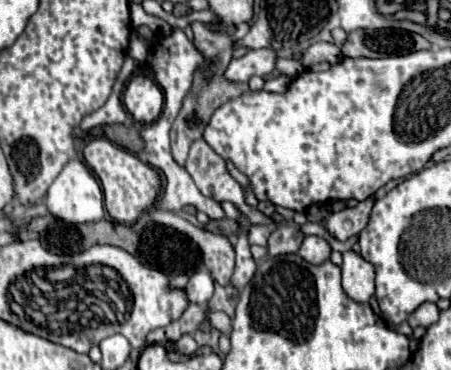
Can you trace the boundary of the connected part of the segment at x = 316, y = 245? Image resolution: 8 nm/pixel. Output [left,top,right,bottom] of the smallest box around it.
[298,236,330,264]

